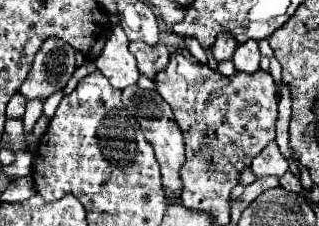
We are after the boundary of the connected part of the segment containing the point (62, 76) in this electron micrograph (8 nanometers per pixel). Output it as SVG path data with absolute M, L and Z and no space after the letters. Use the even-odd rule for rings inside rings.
M49 38L41 44L33 68L21 86L21 94L31 98L47 98L67 84L75 72L75 50L65 40Z

